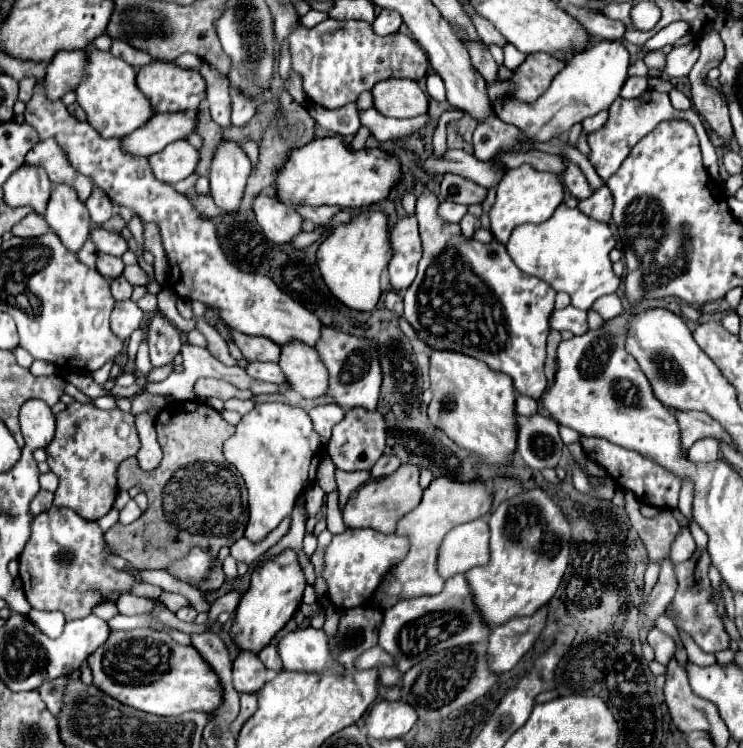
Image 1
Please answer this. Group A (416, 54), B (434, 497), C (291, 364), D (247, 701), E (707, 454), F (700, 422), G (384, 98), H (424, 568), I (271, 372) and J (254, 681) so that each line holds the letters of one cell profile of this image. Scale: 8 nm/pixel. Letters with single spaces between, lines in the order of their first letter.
A
B H
C
D
E
F
G
I
J

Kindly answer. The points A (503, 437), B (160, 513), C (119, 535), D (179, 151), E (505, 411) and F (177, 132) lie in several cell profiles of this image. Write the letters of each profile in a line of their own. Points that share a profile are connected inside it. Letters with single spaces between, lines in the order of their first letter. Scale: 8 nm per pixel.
A E
B C
D
F

